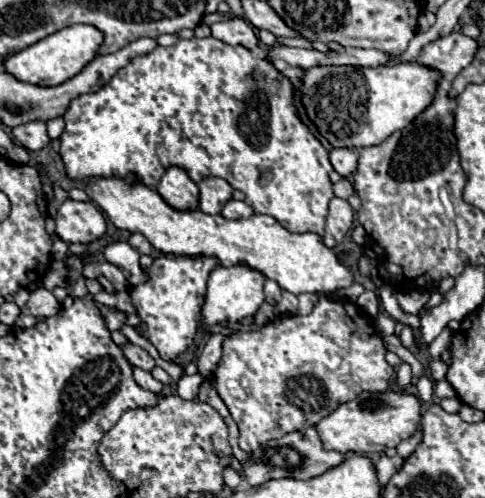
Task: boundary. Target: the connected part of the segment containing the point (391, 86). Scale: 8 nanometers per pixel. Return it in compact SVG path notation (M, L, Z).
M396 62L376 68L354 68L354 66L316 66L308 68L302 74L300 98L306 108L308 120L316 130L334 146L334 148L368 148L386 140L392 132L406 128L434 98L436 82L440 74L414 64L414 62Z

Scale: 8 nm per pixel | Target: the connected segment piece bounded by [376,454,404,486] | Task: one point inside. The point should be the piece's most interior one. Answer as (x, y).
(387, 467)

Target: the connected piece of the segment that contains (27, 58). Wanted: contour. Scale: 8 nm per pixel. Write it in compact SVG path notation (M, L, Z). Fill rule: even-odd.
M74 24L16 52L16 56L8 56L4 60L4 70L16 76L16 80L20 82L36 86L58 86L76 76L88 62L92 62L100 44L102 44L102 32L98 28L88 24Z

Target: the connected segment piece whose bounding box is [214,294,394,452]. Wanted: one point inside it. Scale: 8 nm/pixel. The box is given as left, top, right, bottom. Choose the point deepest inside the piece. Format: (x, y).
(289, 375)

